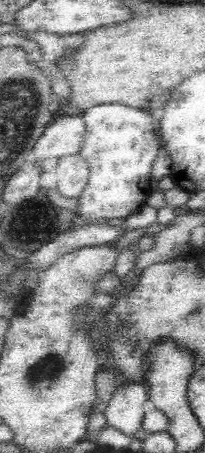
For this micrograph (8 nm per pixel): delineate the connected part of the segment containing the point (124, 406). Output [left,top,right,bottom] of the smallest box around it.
[105,383,148,436]

